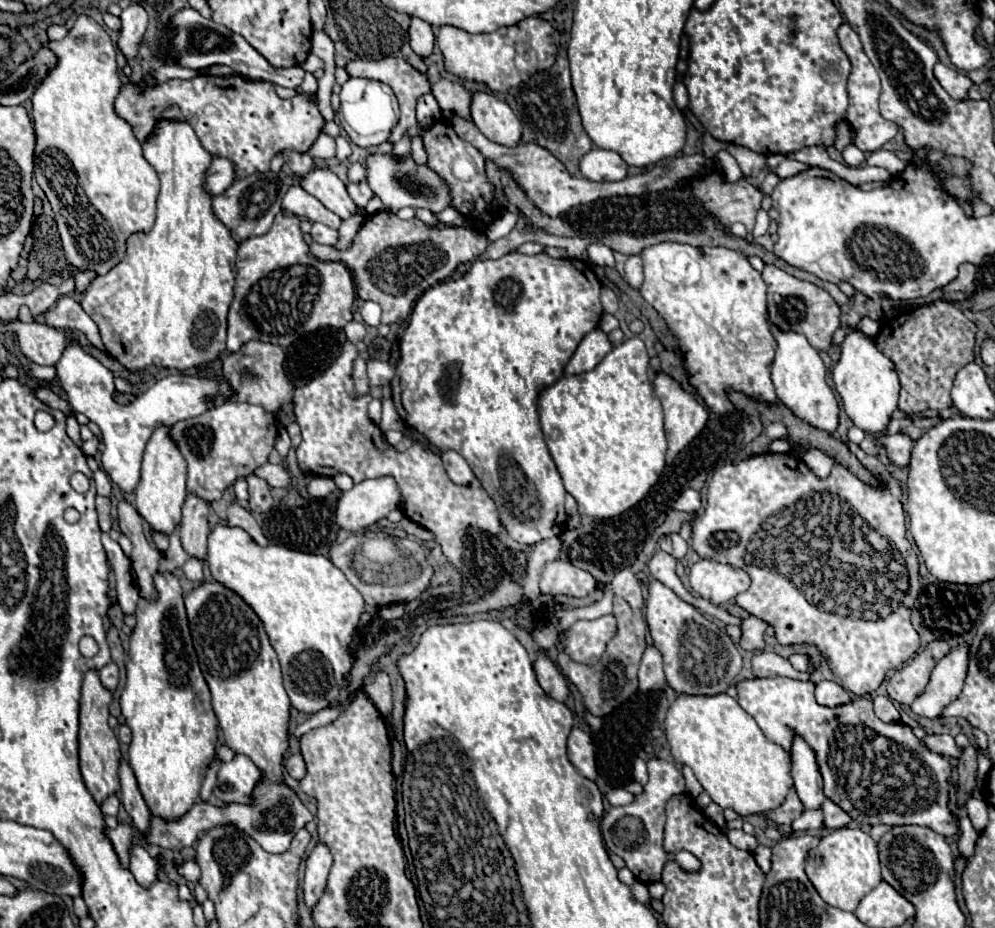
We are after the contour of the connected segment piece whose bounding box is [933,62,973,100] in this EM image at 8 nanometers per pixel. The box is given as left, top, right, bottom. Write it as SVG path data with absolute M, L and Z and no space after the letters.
M937 62L935 68L933 68L933 74L935 74L935 78L939 80L939 84L947 90L947 94L949 94L951 98L955 98L955 100L967 98L967 90L969 90L969 86L971 86L973 82L971 82L963 72L951 70L951 68L943 66L941 62Z

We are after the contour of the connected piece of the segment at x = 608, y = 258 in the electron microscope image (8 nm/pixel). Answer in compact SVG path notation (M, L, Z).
M591 244L587 248L587 254L589 254L589 260L595 264L595 266L615 266L615 258L613 258L613 252L611 248L603 248L603 244Z

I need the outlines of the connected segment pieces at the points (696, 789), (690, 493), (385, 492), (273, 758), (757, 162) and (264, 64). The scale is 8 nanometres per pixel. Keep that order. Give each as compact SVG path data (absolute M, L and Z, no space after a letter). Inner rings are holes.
M683 764L681 768L683 768L683 776L686 783L686 794L689 794L691 798L695 798L695 796L698 796L701 792L704 791L704 789L702 788L701 784L699 784L697 778L695 778L693 770L689 772L689 770L685 768L685 764Z
M685 490L679 500L675 500L675 504L671 506L671 510L681 510L681 512L697 512L701 508L701 500L699 500L699 492L695 490Z
M393 478L367 480L341 494L335 506L335 522L341 530L357 532L385 518L397 506L399 488Z
M219 582L195 584L195 588L185 596L185 608L193 646L201 660L203 676L211 688L211 704L225 742L233 752L249 756L261 768L263 780L253 792L253 806L227 804L217 808L207 802L197 802L185 816L175 820L163 820L151 814L147 832L139 832L133 824L127 822L119 822L117 828L105 828L105 834L113 844L113 850L123 868L129 868L131 848L139 844L139 838L151 846L179 850L183 846L191 846L197 832L205 832L217 824L235 824L255 838L267 852L277 854L285 852L295 832L311 820L311 812L301 804L297 794L283 784L281 762L287 750L287 722L291 704L281 682L277 654L269 642L263 622L237 592L231 592L231 588ZM173 836L177 842L173 842Z
M731 144L727 148L727 152L737 160L741 172L749 178L749 176L757 176L763 168L765 168L765 162L767 162L767 156L763 154L757 154L749 148L743 148L743 146L737 146L737 144Z
M185 8L179 10L173 16L173 28L175 28L175 38L171 44L173 56L179 60L181 66L195 68L195 70L205 70L213 64L225 64L231 66L237 74L251 78L251 80L267 80L285 88L299 88L303 82L303 68L301 66L291 66L291 68L275 68L271 66L243 36L231 32L227 26L221 26L213 20L203 18L197 10Z

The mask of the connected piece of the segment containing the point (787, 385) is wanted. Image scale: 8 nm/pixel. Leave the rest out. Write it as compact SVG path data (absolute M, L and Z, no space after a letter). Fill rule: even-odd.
M771 324L771 334L777 340L777 354L775 354L775 362L771 370L771 380L773 380L777 398L787 408L791 408L797 418L825 432L833 432L837 428L839 406L831 388L825 382L825 366L823 366L823 360L819 358L819 352L799 332L783 332L781 328L775 328L775 324Z

